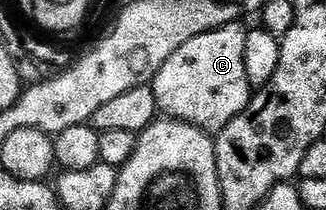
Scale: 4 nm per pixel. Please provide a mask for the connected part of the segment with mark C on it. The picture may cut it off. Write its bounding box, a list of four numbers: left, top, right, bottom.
[153,22,253,133]

